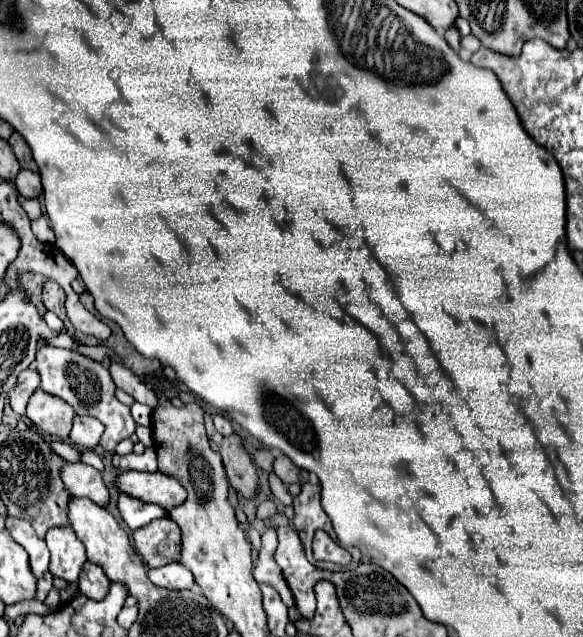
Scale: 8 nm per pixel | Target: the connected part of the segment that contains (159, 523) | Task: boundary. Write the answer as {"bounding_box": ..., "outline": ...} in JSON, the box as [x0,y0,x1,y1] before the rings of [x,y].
{"bounding_box":[134,518,180,568],"outline":[[[170,518],[152,520],[134,532],[134,546],[148,568],[180,560],[180,528]]]}

